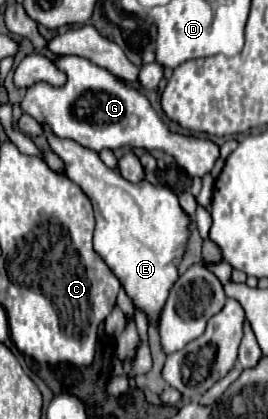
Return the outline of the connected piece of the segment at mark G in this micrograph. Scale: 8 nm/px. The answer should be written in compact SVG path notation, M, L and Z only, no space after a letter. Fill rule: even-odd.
M61 56L57 60L57 66L67 74L67 84L61 88L53 88L45 82L39 82L27 88L27 94L19 104L21 110L41 122L45 130L53 132L59 138L75 140L95 152L103 148L115 150L123 146L163 150L171 154L177 164L191 176L205 176L215 166L219 158L219 146L215 142L207 138L187 138L169 132L149 100L141 92L121 84L109 70L95 66L81 56Z

